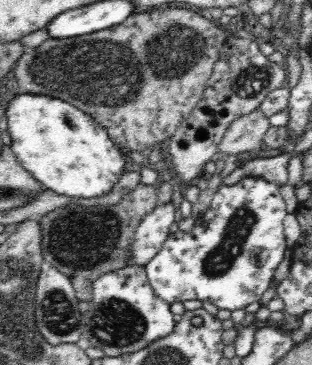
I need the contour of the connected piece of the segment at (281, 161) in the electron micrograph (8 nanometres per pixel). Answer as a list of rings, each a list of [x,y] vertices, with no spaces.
[[[283,150],[269,152],[269,154],[259,156],[258,159],[241,163],[234,172],[223,178],[222,184],[232,186],[243,178],[253,176],[278,184],[278,187],[281,188],[288,184],[288,164],[291,154]]]

